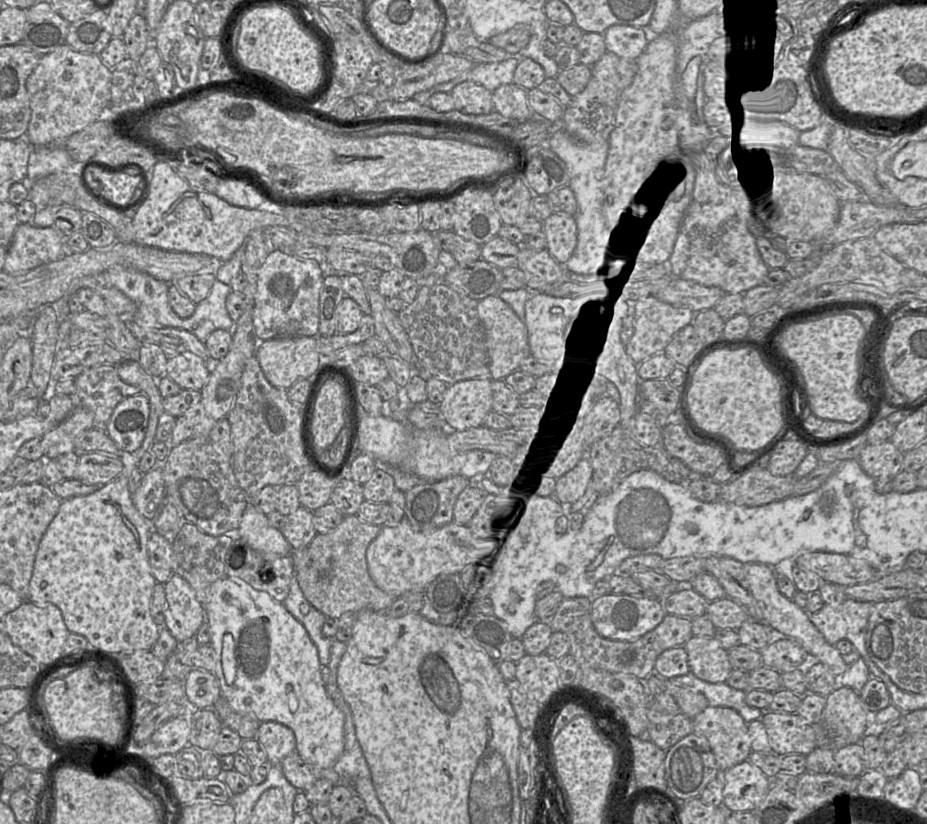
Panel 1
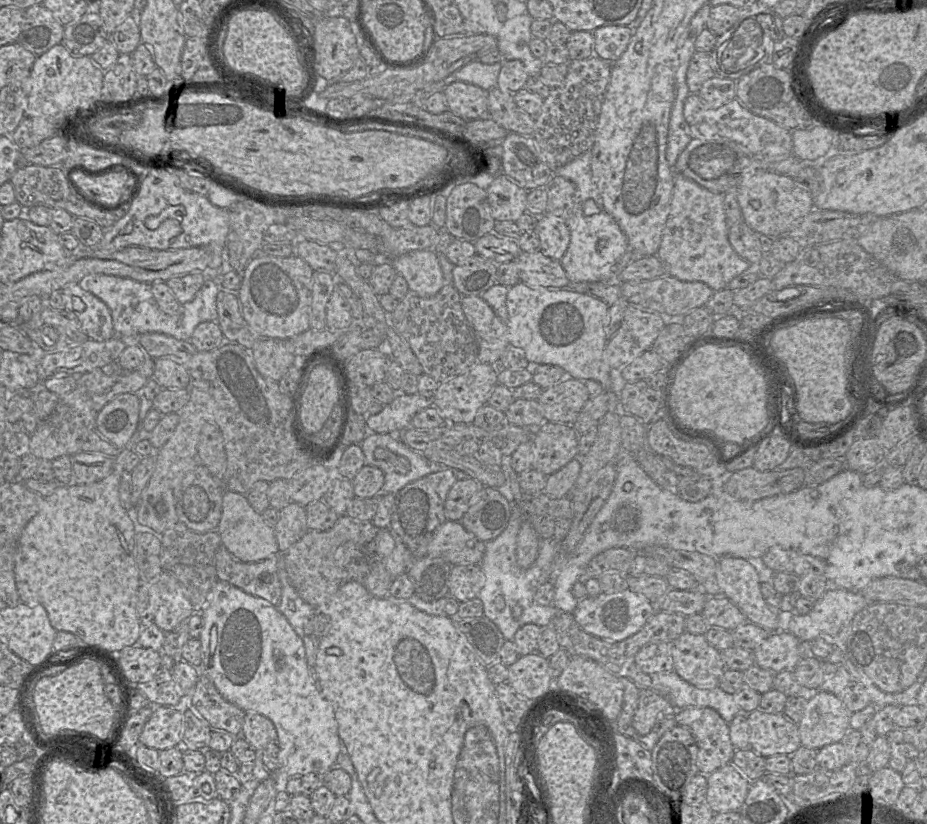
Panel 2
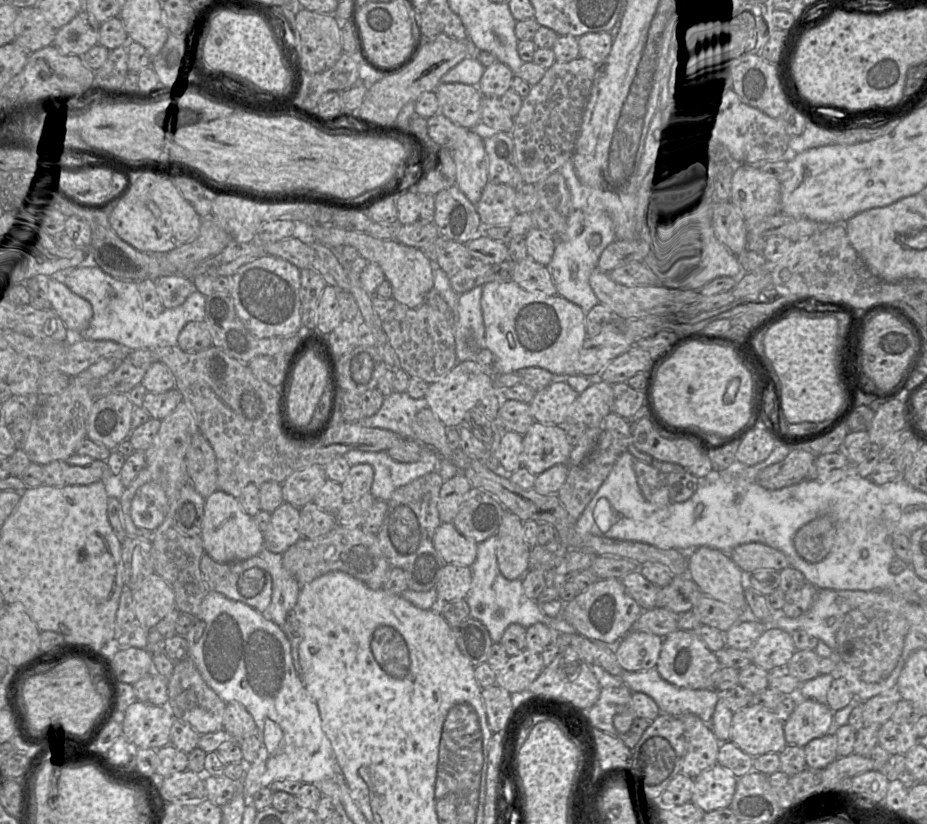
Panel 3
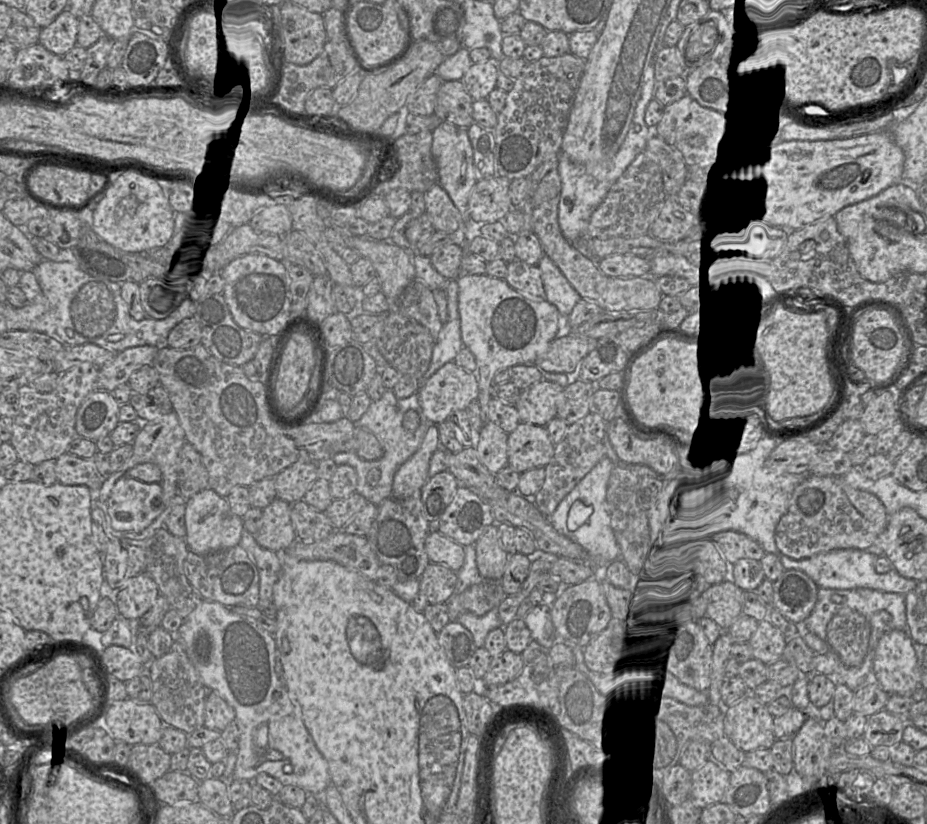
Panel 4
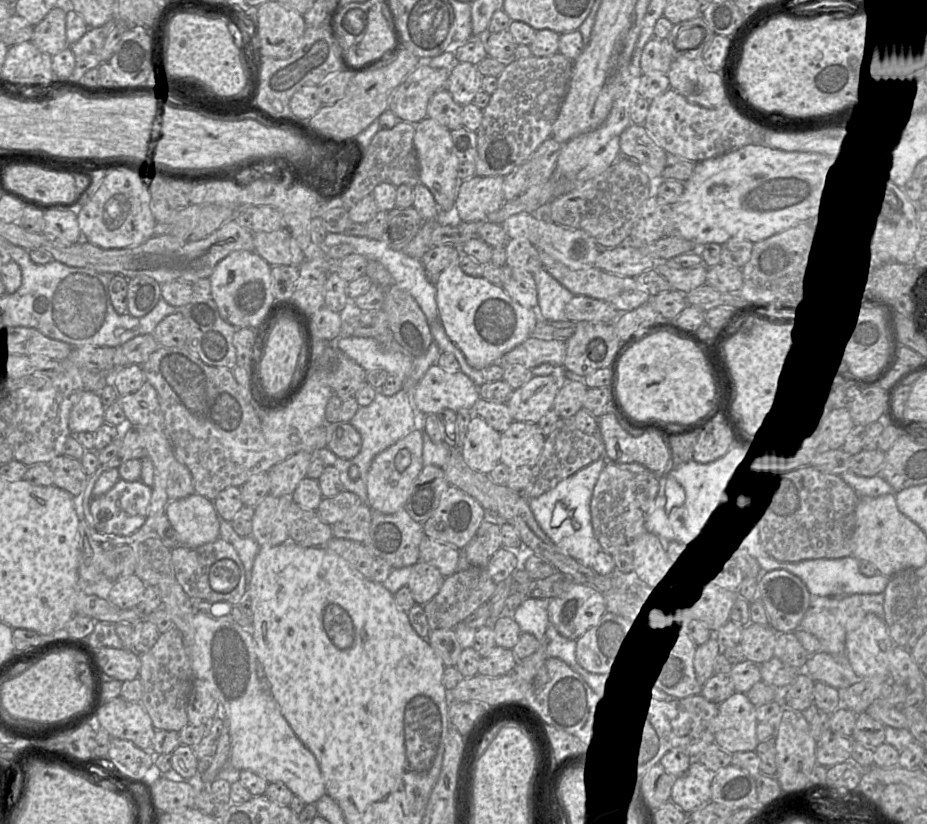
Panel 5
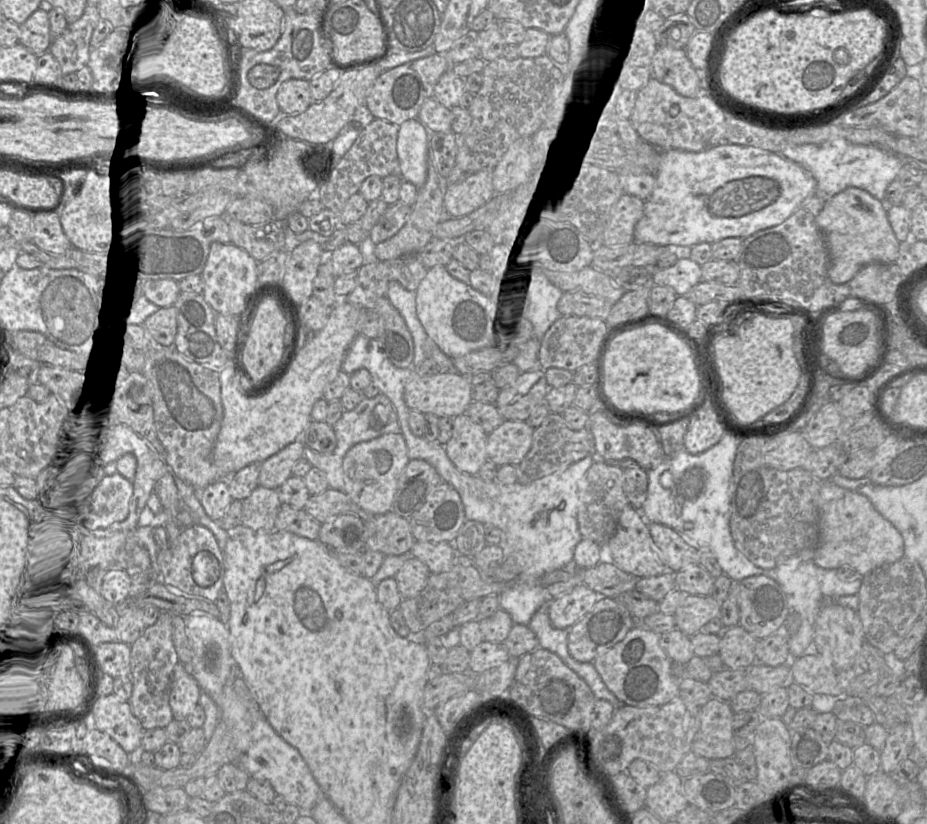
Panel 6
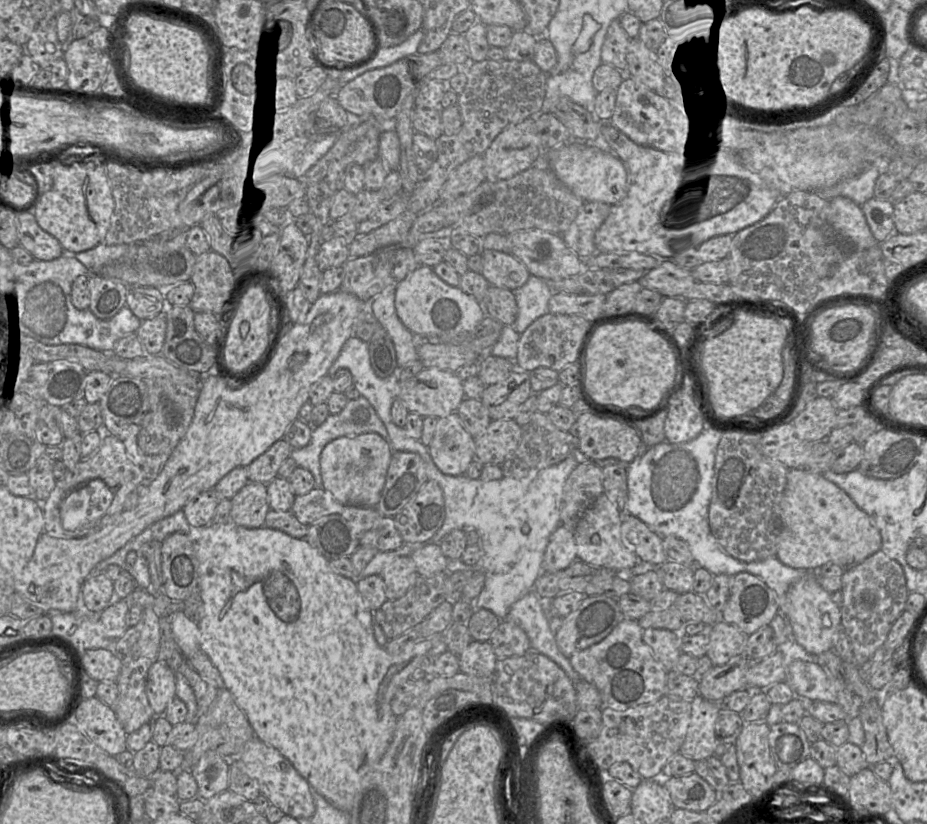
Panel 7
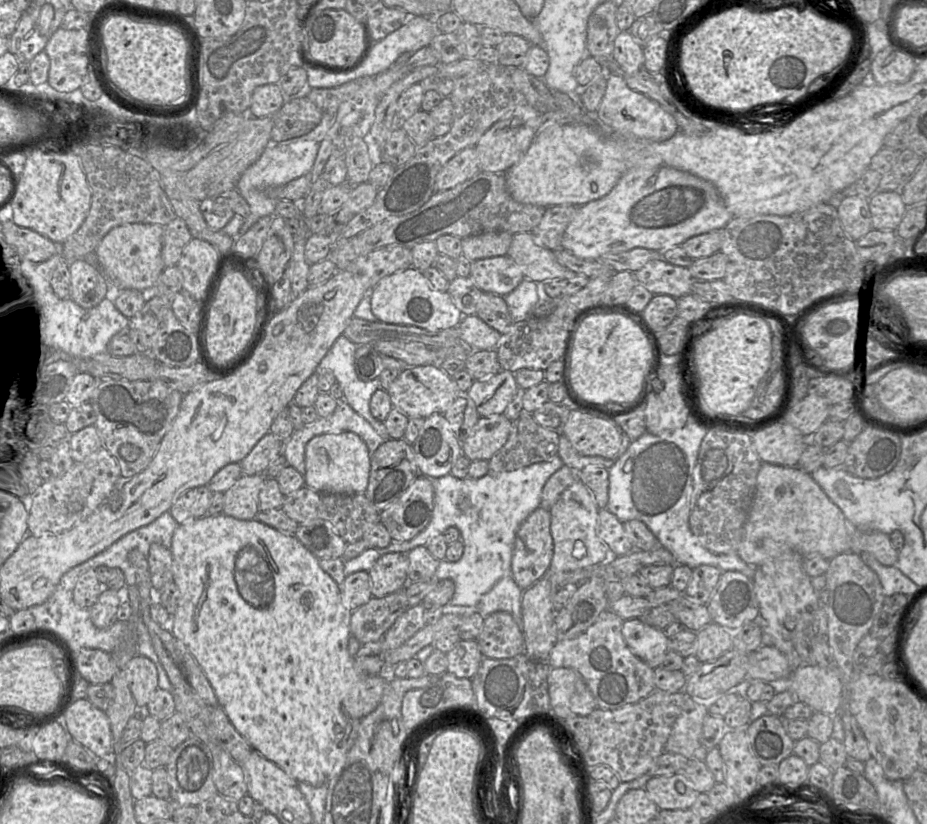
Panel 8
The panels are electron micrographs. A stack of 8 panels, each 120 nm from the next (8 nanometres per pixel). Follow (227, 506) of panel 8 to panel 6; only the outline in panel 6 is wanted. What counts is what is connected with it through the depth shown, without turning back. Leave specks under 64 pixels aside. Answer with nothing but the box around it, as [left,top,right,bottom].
[241,485,282,532]

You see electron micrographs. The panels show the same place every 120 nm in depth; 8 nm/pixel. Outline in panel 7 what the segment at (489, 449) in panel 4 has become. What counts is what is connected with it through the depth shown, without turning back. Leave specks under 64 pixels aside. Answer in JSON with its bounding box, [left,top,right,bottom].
[427,412,475,476]

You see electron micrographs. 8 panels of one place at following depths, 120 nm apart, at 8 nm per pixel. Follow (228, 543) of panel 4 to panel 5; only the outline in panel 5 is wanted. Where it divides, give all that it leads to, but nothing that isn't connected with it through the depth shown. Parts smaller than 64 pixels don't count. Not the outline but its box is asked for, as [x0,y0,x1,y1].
[165,494,221,547]

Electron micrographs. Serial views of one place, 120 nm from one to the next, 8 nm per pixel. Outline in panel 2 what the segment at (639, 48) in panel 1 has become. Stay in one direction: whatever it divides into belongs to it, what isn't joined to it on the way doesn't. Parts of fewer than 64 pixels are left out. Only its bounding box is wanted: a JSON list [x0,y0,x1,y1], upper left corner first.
[594,26,633,63]

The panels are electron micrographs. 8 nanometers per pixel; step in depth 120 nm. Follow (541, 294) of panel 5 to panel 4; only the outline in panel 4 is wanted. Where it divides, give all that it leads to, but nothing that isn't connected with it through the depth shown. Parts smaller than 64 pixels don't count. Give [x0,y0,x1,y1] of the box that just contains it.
[538,256,581,319]

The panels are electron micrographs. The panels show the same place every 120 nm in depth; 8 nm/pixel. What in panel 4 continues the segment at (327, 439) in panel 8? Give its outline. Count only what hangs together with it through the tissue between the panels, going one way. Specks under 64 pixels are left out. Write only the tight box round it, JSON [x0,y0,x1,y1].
[391,425,440,499]

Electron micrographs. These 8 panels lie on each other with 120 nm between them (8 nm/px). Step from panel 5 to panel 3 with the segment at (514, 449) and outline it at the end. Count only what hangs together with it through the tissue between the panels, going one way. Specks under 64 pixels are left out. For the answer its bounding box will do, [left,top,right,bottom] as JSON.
[522,422,573,475]

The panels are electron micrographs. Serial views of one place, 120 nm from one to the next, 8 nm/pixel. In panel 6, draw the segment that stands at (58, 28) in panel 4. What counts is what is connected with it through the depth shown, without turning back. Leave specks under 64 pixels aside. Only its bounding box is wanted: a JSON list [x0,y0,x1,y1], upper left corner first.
[19,5,53,56]

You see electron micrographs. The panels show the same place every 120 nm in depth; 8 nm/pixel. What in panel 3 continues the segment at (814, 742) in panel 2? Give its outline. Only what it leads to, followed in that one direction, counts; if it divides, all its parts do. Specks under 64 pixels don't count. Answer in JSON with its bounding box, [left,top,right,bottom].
[784,699,834,747]

